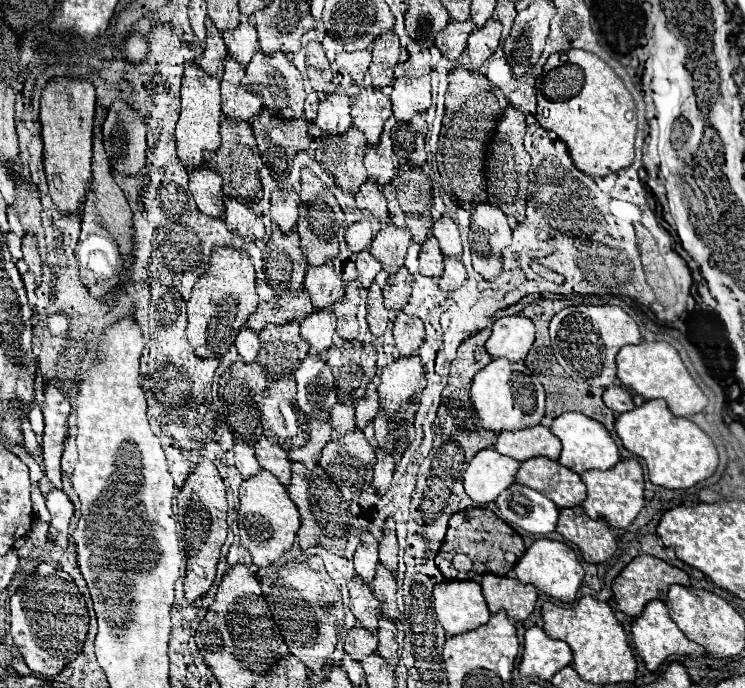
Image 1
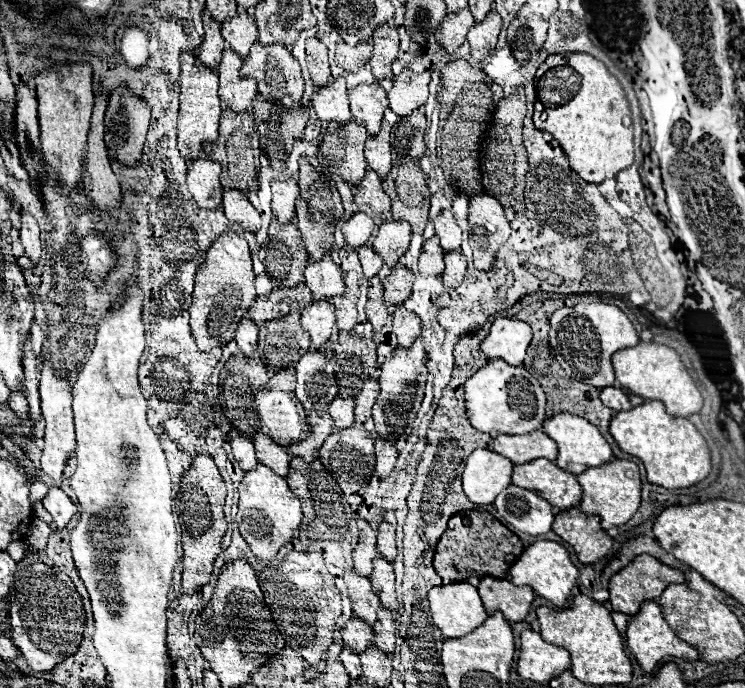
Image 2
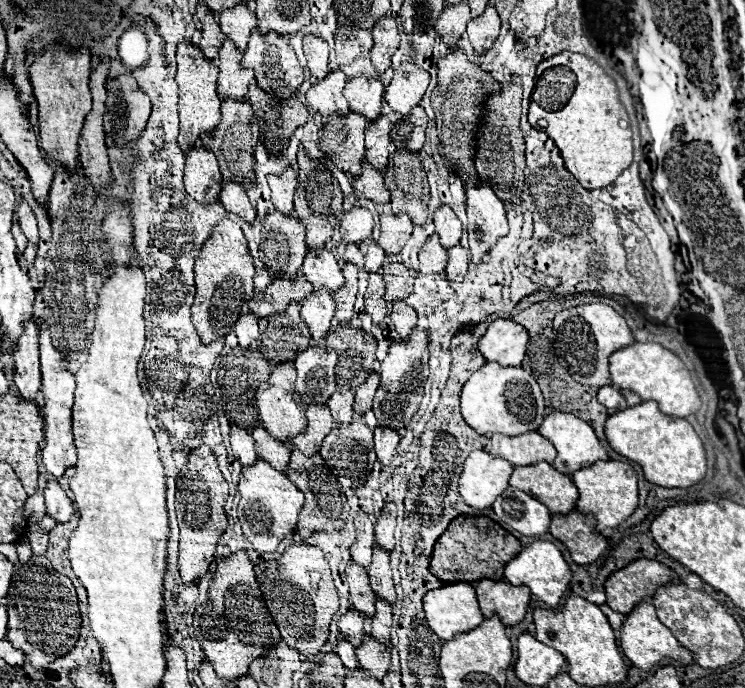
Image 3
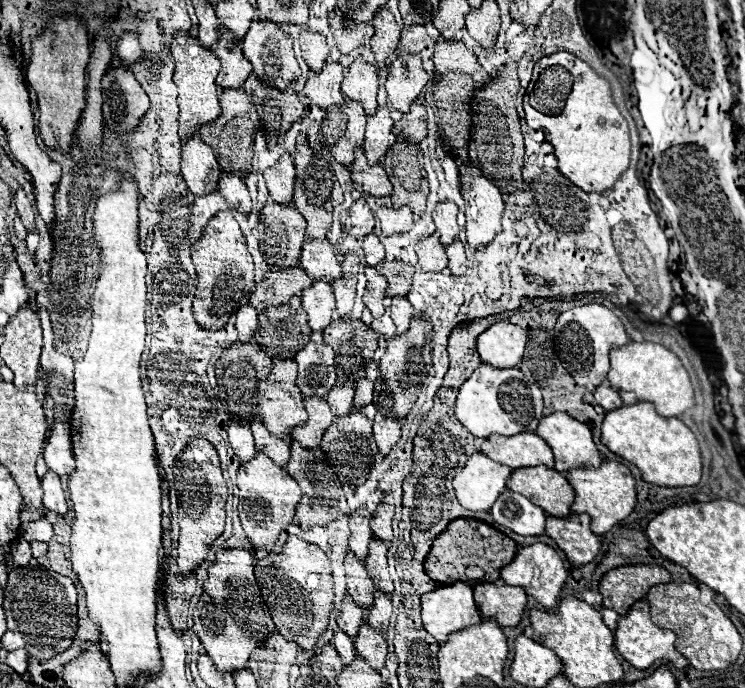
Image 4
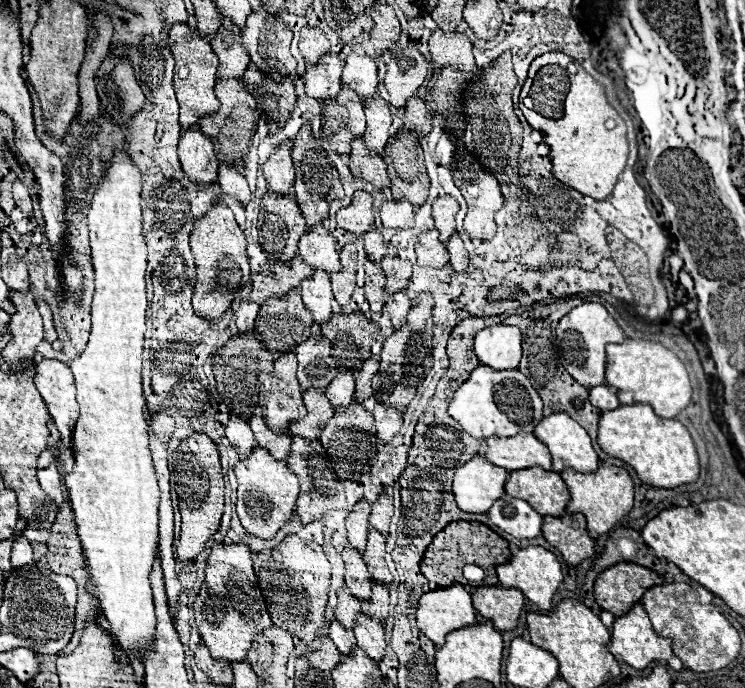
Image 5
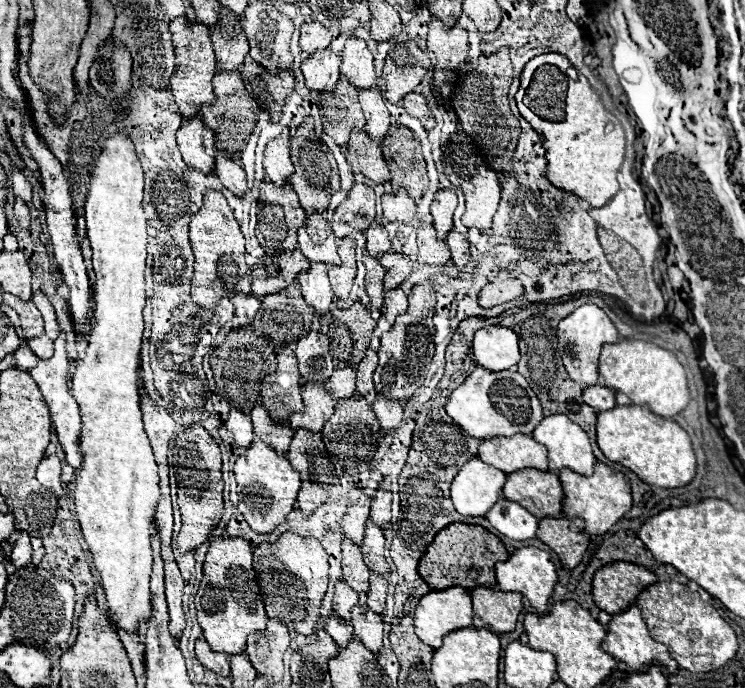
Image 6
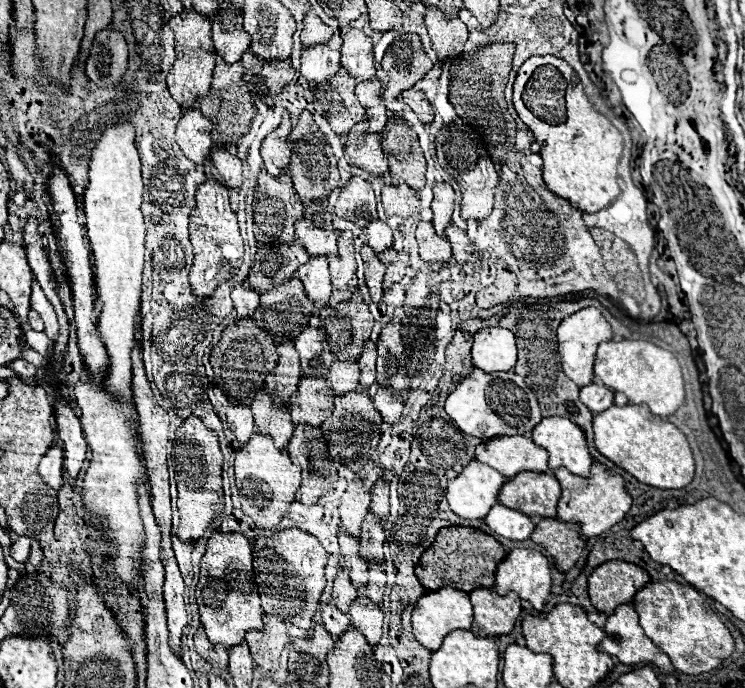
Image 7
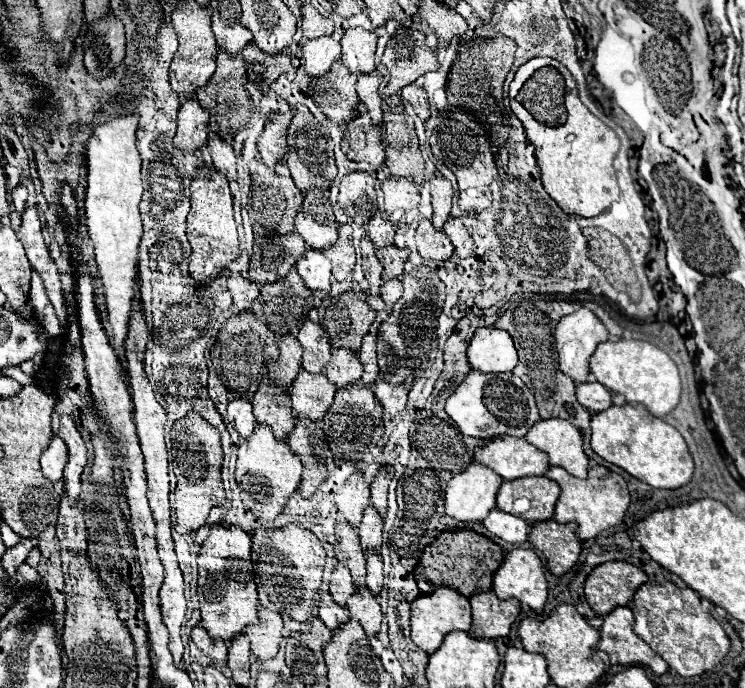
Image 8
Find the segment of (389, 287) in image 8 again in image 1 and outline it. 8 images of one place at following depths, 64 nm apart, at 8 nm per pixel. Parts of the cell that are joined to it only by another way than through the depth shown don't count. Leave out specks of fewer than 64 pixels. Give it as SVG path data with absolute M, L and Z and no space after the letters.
M404 312L396 314L392 332L394 332L396 348L400 350L400 356L414 356L424 342L424 322Z

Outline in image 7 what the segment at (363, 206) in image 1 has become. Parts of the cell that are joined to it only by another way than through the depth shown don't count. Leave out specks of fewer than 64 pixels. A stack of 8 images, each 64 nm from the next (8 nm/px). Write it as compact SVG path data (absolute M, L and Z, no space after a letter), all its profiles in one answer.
M368 120L352 126L348 132L348 164L364 168L372 176L388 174L388 160L384 158L380 136L368 132Z

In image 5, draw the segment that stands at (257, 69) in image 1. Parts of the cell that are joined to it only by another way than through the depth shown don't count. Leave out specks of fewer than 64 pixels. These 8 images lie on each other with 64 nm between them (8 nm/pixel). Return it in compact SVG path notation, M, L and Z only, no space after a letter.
M258 8L254 10L248 20L246 20L246 28L242 30L242 40L244 40L244 48L250 54L252 64L256 64L256 68L268 76L270 80L284 80L296 74L296 60L290 54L290 42L292 42L292 32L290 28L284 24L282 18L278 18L276 14L272 14L266 8Z

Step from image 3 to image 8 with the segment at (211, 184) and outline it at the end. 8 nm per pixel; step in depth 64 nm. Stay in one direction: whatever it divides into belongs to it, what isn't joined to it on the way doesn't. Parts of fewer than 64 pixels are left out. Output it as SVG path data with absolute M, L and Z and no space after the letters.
M196 98L180 100L180 112L178 112L178 130L174 136L174 142L178 148L196 154L200 148L208 142L208 112L198 104Z

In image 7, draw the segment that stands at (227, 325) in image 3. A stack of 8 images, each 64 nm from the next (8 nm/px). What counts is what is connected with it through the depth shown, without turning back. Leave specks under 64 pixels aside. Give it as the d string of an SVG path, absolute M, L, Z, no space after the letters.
M204 182L196 190L196 208L190 214L190 242L194 248L194 264L190 268L192 292L198 298L208 298L214 290L234 278L234 268L242 264L244 244L238 230L236 214L230 210L228 188L218 182Z

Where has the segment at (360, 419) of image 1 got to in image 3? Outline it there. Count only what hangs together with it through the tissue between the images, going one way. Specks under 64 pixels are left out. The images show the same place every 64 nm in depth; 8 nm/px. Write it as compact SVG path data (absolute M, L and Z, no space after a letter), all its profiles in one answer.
M372 372L368 376L368 380L364 384L360 384L360 388L356 390L356 404L354 404L356 416L364 416L368 410L372 410L372 398L378 390L378 382L380 382L380 376Z

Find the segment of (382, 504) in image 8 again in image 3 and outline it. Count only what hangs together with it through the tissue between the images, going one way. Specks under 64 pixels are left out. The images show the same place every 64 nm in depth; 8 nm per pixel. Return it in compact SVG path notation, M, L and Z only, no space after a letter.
M384 508L380 520L376 522L376 542L380 544L380 548L384 548L386 552L392 552L396 546L394 540L394 528L396 528L396 520L394 520L394 510Z

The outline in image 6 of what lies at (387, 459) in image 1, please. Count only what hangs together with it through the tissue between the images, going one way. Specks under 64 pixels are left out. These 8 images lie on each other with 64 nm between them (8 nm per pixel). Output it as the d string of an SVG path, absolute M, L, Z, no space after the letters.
M376 396L376 402L372 404L372 410L382 426L382 430L388 434L392 430L396 430L402 422L402 404L396 400L388 400L382 396Z

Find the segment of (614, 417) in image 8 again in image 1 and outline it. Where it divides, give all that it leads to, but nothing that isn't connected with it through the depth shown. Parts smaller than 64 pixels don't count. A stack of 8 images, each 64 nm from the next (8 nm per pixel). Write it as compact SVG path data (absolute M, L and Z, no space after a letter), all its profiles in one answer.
M648 400L642 406L620 414L616 418L616 432L618 432L618 436L620 436L626 450L630 450L632 454L646 460L650 482L656 484L656 486L664 486L664 488L670 488L670 490L690 488L690 486L710 478L718 468L718 450L716 450L714 442L710 440L710 436L698 424L694 424L692 420L674 416L668 410L668 404L664 400Z

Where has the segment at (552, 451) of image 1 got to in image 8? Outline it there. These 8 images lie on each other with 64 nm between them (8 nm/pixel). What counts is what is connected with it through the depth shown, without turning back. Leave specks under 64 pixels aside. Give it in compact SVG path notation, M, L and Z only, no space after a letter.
M496 436L484 446L474 448L474 462L496 470L504 480L516 480L520 476L542 476L550 468L548 456L538 448L532 448L524 438Z

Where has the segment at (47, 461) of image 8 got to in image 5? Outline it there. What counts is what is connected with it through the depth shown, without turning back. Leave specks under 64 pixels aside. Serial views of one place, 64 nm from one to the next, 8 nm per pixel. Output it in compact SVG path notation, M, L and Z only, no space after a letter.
M50 464L48 468L38 470L38 482L40 482L42 490L46 492L46 496L50 498L50 502L60 508L64 504L64 496L62 496L62 482L60 482L60 474L58 474L56 466Z

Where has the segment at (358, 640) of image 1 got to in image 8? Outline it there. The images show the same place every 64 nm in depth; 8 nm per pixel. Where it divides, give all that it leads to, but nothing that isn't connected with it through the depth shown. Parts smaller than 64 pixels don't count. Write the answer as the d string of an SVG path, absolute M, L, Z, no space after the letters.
M338 564L332 572L332 580L330 580L330 594L332 598L336 600L336 604L344 606L348 596L352 596L354 592L354 584L352 584L352 578L350 578L350 572L346 566Z

